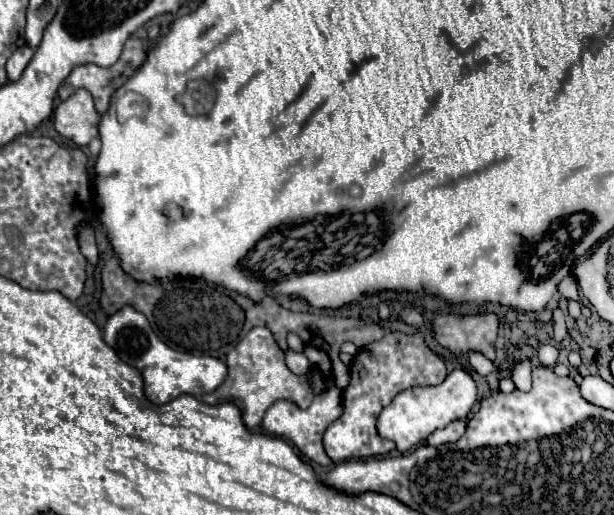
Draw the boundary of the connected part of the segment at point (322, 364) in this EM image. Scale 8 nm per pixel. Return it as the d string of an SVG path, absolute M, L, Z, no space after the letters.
M309 346L309 348L305 348L305 356L309 358L309 362L311 362L325 378L331 378L331 360L329 360L329 356L327 356L323 350L319 350L319 348L315 348L315 346Z

